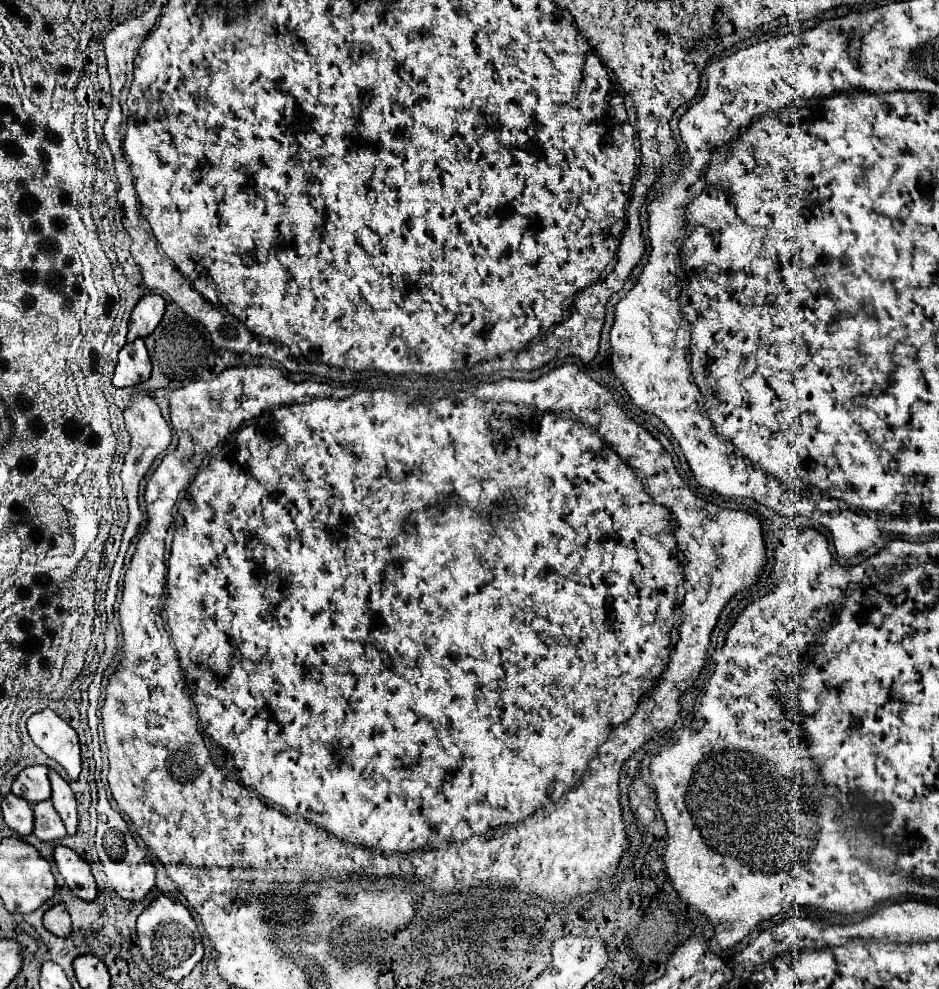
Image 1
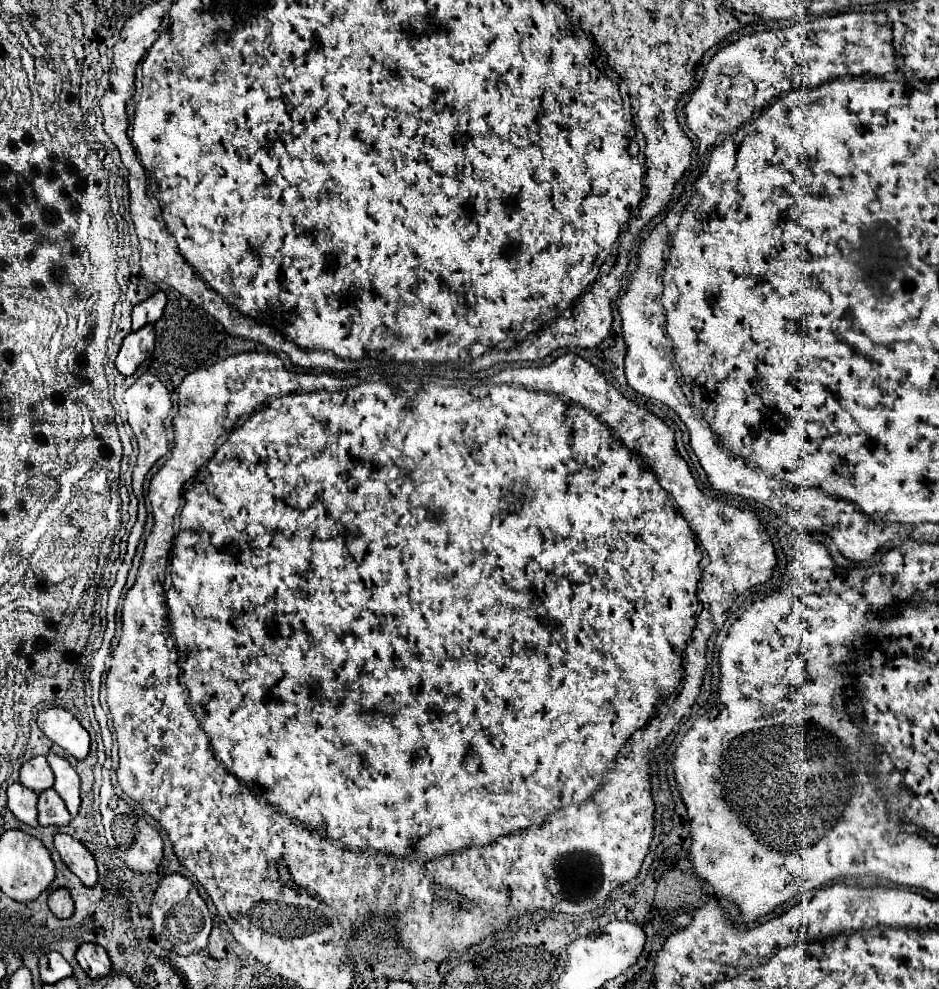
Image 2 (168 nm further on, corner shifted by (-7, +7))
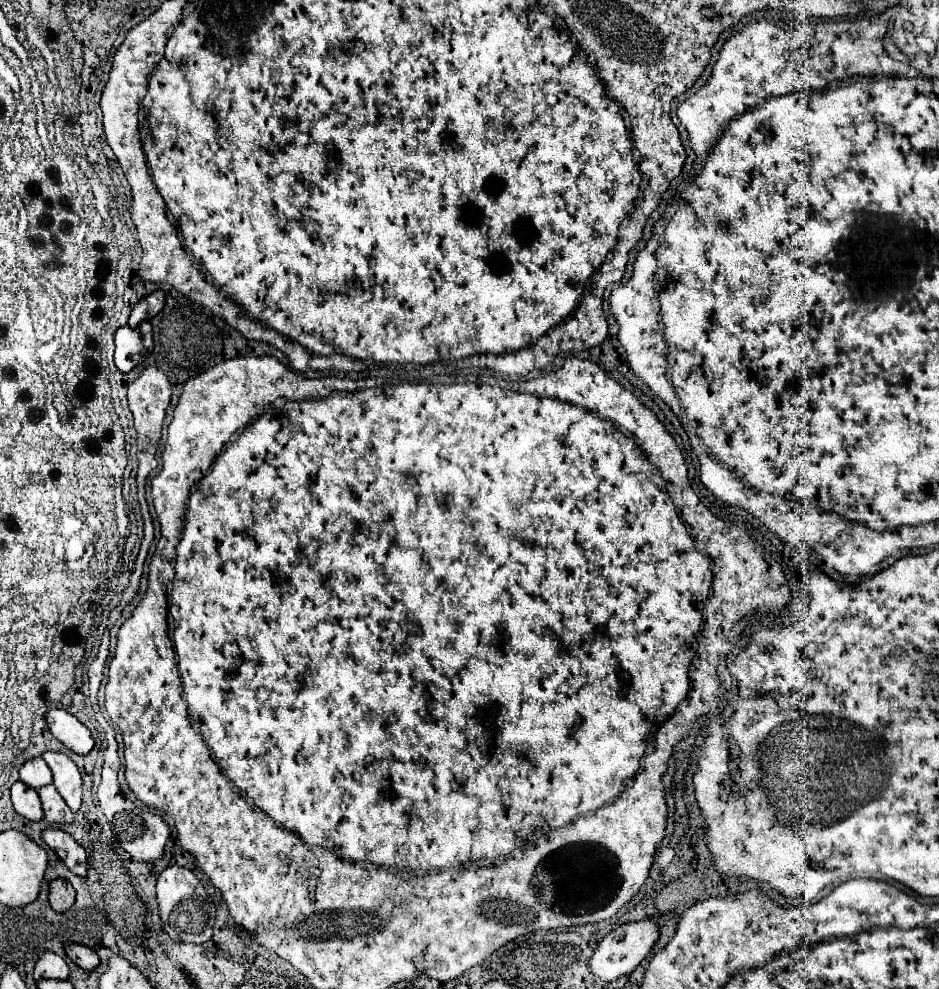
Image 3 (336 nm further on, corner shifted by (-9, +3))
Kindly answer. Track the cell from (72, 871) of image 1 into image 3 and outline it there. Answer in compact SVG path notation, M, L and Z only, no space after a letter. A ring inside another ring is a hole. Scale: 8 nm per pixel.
M46 830L42 834L42 838L76 876L82 876L82 878L86 876L86 872L88 872L86 850L70 834L66 834L62 830Z

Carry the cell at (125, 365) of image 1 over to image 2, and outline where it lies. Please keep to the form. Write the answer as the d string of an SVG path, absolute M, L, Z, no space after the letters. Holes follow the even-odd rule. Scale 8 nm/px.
M146 324L136 332L130 332L116 358L116 368L124 376L132 376L134 370L152 354L154 350L154 326Z

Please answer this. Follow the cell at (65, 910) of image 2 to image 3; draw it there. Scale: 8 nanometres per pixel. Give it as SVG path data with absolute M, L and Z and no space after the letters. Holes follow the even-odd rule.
M52 880L50 882L50 892L48 892L48 900L52 910L56 912L68 912L74 904L74 888L70 886L70 882L66 880Z

